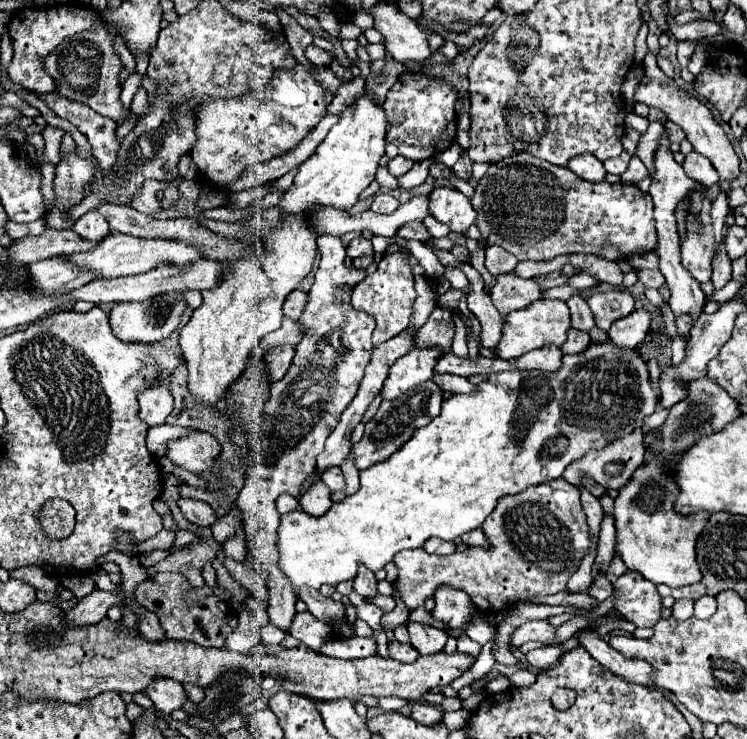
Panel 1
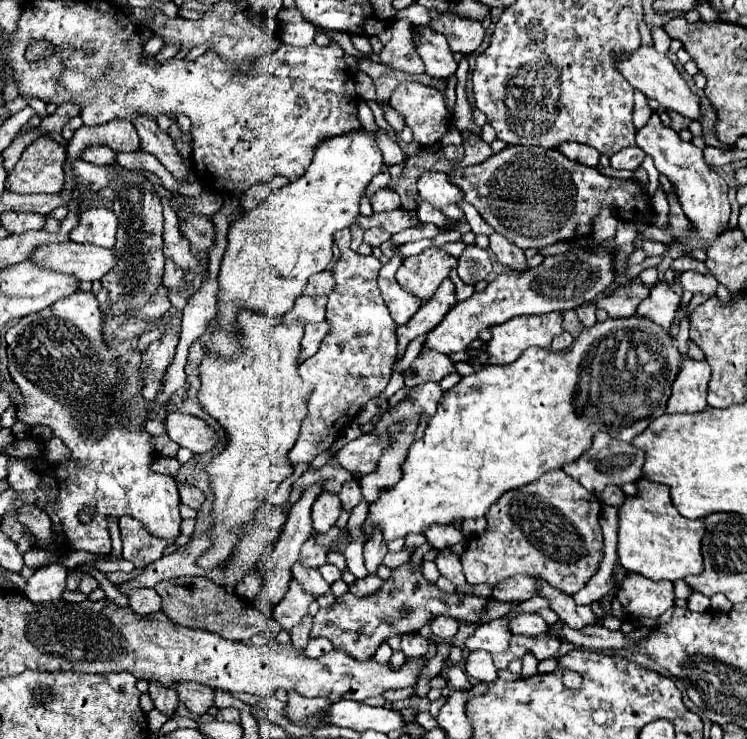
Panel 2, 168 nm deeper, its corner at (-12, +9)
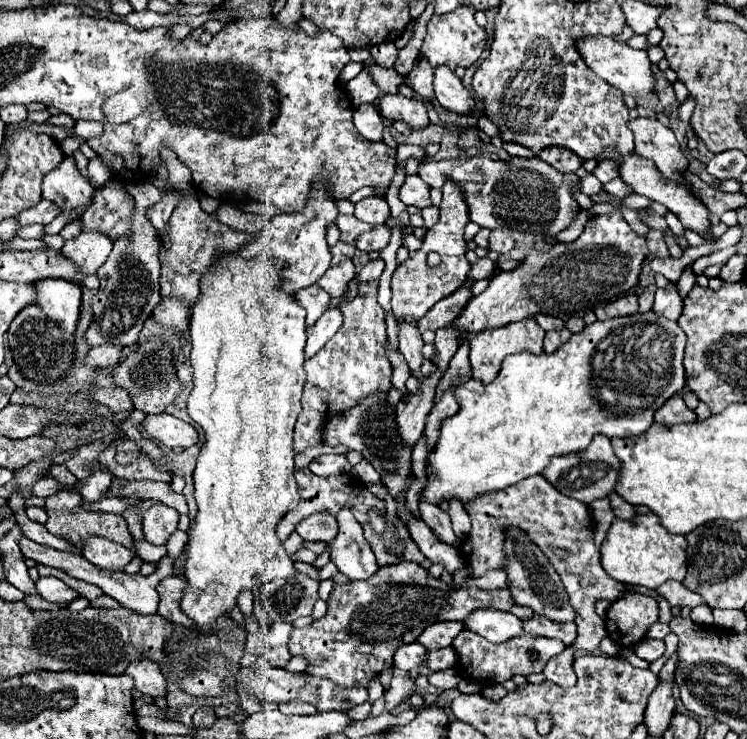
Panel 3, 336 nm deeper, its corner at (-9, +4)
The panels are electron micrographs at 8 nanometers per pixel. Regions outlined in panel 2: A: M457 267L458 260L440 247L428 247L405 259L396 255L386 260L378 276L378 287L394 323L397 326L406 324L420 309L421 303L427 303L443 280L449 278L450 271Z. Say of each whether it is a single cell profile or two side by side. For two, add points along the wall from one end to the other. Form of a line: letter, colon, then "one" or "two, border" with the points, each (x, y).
A: two, border (404, 259), (394, 274), (395, 281), (421, 302)

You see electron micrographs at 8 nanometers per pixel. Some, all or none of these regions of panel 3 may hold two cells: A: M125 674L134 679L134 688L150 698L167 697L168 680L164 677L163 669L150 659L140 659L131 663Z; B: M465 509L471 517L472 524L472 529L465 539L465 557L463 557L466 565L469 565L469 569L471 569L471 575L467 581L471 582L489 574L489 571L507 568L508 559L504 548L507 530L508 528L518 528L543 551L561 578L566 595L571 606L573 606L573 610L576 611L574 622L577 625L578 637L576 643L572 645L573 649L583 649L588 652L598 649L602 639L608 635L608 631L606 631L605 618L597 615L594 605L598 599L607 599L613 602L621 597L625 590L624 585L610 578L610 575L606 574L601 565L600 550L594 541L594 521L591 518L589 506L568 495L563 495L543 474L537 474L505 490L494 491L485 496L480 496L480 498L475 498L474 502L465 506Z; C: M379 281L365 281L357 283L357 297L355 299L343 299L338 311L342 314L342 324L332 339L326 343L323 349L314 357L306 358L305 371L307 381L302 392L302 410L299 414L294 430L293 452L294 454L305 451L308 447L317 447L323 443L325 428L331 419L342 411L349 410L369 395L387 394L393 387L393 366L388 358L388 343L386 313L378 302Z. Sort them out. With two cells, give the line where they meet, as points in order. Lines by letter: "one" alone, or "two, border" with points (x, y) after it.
A: one
B: one
C: one

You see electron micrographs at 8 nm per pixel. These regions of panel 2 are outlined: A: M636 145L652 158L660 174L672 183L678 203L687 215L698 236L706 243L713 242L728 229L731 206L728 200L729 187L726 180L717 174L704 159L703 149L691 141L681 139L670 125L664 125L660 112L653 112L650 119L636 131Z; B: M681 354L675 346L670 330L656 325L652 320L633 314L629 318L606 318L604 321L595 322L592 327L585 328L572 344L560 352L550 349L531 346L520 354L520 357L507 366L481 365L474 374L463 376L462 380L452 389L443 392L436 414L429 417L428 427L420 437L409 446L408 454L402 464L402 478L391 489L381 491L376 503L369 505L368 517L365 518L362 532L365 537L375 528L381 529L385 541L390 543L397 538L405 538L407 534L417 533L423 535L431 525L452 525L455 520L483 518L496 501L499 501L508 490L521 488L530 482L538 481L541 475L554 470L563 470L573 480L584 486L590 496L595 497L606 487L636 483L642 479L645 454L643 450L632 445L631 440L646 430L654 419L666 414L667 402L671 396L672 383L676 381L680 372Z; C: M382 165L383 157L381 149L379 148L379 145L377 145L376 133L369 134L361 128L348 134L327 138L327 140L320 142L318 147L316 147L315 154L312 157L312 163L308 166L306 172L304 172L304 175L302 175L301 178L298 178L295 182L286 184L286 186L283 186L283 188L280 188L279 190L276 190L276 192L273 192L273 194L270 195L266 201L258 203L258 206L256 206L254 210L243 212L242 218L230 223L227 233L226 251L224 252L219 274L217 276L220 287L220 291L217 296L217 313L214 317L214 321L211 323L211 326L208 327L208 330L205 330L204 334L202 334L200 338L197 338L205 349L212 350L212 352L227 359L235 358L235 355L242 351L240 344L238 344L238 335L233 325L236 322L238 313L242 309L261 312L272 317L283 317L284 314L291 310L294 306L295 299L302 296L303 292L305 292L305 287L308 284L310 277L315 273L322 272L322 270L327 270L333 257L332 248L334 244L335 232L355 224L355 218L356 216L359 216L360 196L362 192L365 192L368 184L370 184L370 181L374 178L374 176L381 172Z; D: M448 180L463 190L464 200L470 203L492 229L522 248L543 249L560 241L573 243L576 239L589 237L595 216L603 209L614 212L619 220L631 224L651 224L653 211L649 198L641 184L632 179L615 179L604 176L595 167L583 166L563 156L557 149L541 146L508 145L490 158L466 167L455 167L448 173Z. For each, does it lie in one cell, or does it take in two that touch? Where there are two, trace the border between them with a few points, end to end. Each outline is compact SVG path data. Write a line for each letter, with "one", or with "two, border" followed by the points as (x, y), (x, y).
A: one
B: two, border (630, 443), (601, 430), (580, 455), (564, 464), (562, 468)
C: one
D: one

